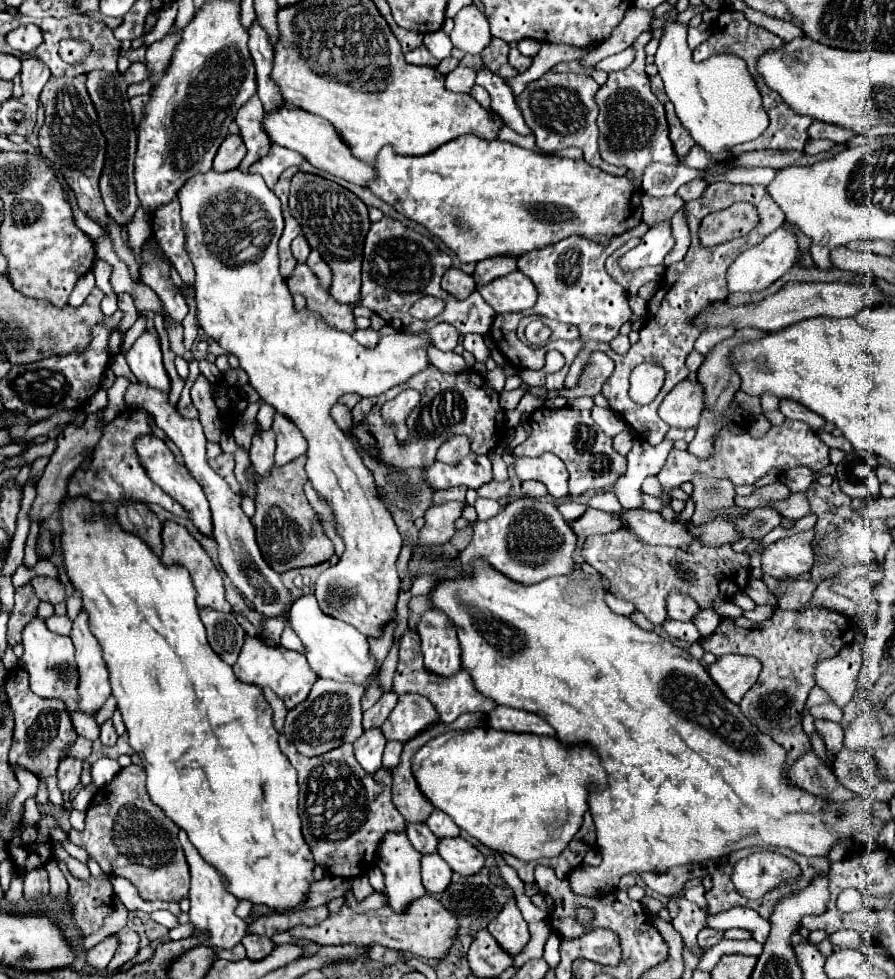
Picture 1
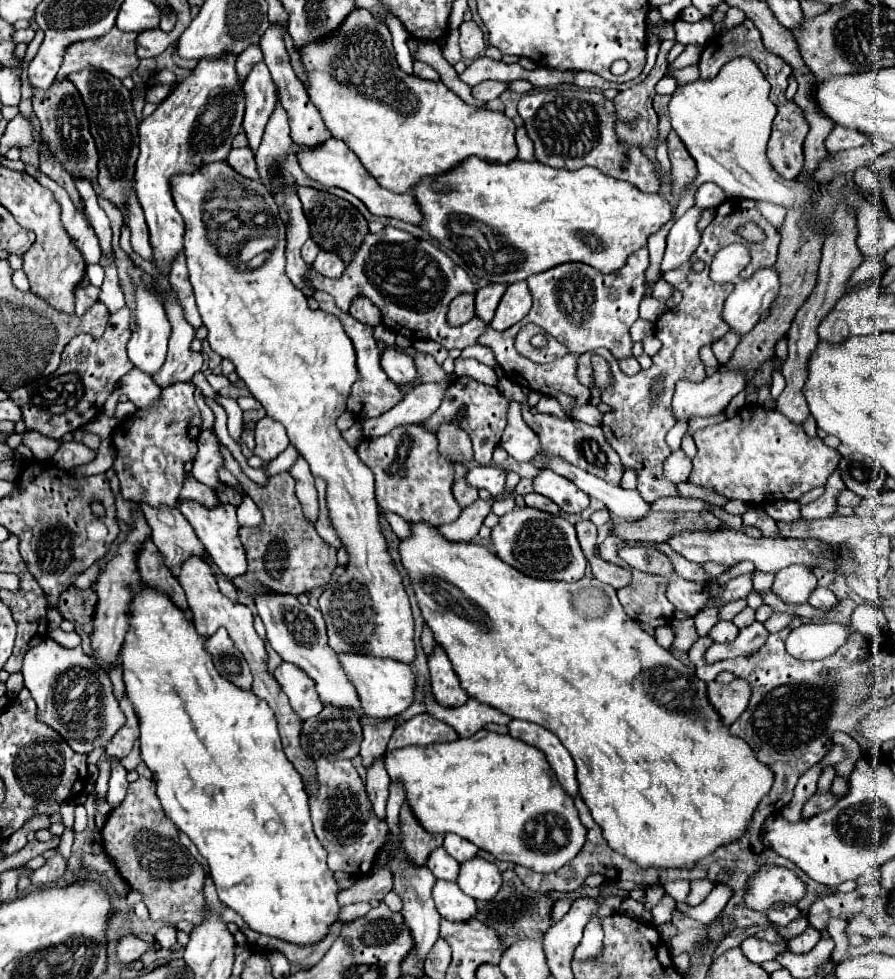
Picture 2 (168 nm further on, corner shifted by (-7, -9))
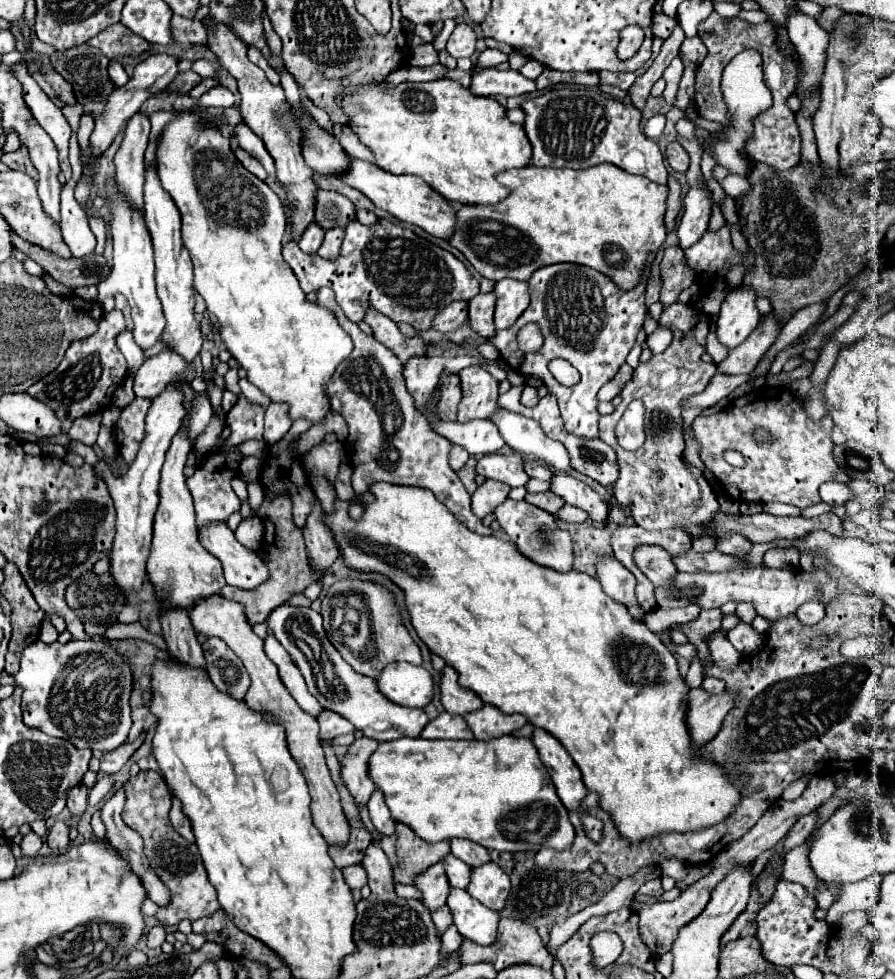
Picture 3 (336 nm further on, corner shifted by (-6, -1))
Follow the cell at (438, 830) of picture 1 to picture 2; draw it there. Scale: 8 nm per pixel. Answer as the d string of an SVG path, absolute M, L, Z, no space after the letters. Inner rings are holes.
M454 833L444 835L444 849L460 863L476 857L476 851L478 851L470 841L466 841L464 837L456 837Z

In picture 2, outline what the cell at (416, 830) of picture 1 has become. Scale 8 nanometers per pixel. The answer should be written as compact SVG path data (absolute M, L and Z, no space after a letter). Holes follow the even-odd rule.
M444 847L434 849L434 853L430 853L428 861L426 861L428 869L438 877L438 879L446 879L446 881L456 881L458 875L458 861L454 861L454 857L450 857Z

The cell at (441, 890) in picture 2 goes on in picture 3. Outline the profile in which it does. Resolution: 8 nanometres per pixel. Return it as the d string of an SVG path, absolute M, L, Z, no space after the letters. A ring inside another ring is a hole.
M451 889L447 905L453 913L453 923L459 933L477 943L477 945L493 945L497 939L499 913L487 909L477 899L469 897L463 889Z

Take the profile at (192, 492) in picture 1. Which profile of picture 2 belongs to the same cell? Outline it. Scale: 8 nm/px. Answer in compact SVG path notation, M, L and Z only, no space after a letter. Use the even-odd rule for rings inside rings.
M178 501L178 509L188 519L192 529L196 531L196 537L202 541L206 553L212 557L212 561L224 575L238 577L246 573L246 555L238 537L238 521L234 505L222 503L218 505L218 509L204 509L204 505L198 505L198 501L186 501L186 503Z

